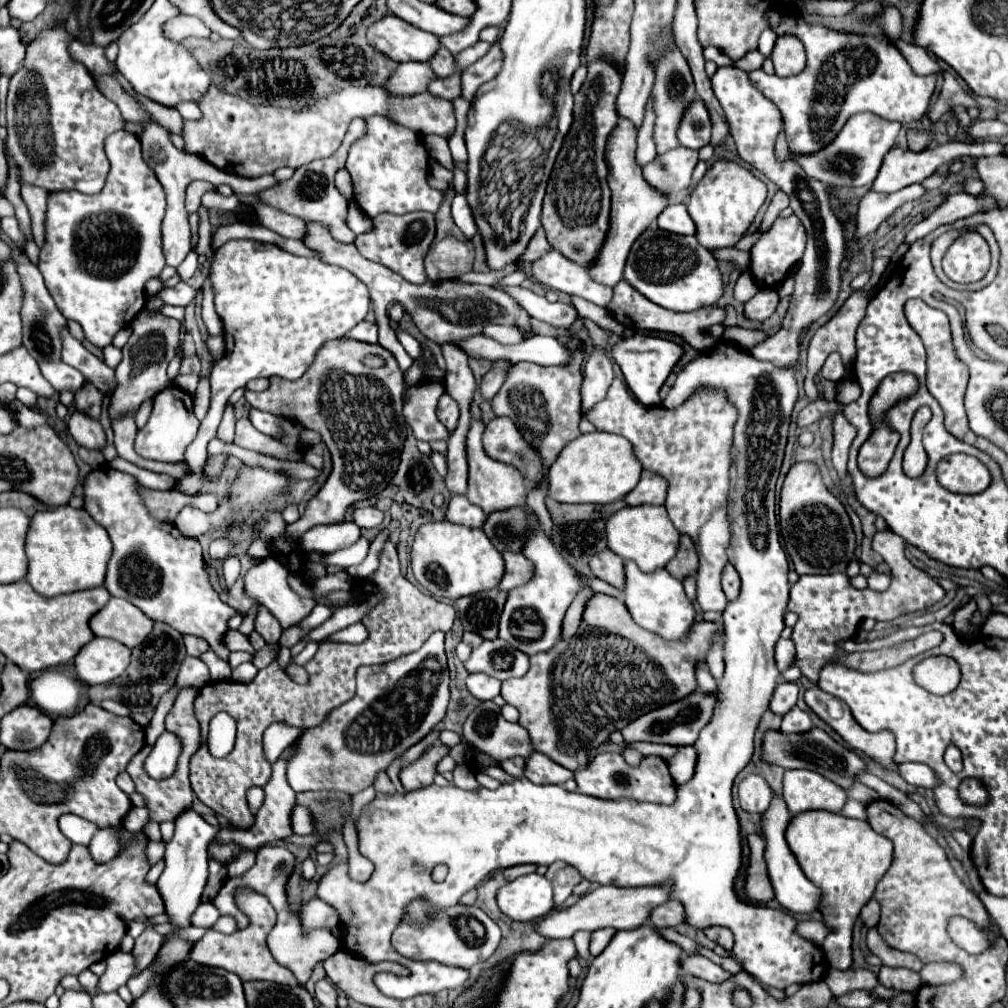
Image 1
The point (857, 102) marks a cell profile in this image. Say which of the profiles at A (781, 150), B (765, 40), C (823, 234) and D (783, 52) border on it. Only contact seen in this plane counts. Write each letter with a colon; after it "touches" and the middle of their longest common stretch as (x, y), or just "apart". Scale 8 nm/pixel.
A: touches (787, 142)
B: touches (773, 31)
C: touches (766, 98)
D: touches (805, 55)

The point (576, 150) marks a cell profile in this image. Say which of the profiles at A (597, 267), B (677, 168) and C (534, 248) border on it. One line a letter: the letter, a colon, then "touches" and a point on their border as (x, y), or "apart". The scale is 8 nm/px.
A: touches (609, 189)
B: apart
C: touches (546, 238)

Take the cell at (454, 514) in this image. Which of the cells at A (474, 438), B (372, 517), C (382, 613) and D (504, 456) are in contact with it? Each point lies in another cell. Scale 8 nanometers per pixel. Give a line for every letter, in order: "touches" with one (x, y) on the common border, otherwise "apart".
A: touches (475, 504)
B: apart
C: apart
D: apart

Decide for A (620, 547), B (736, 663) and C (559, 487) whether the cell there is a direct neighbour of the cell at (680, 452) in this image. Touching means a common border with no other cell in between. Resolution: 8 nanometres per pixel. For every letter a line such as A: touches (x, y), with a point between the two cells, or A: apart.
A: touches (671, 520)
B: touches (730, 453)
C: touches (628, 442)

